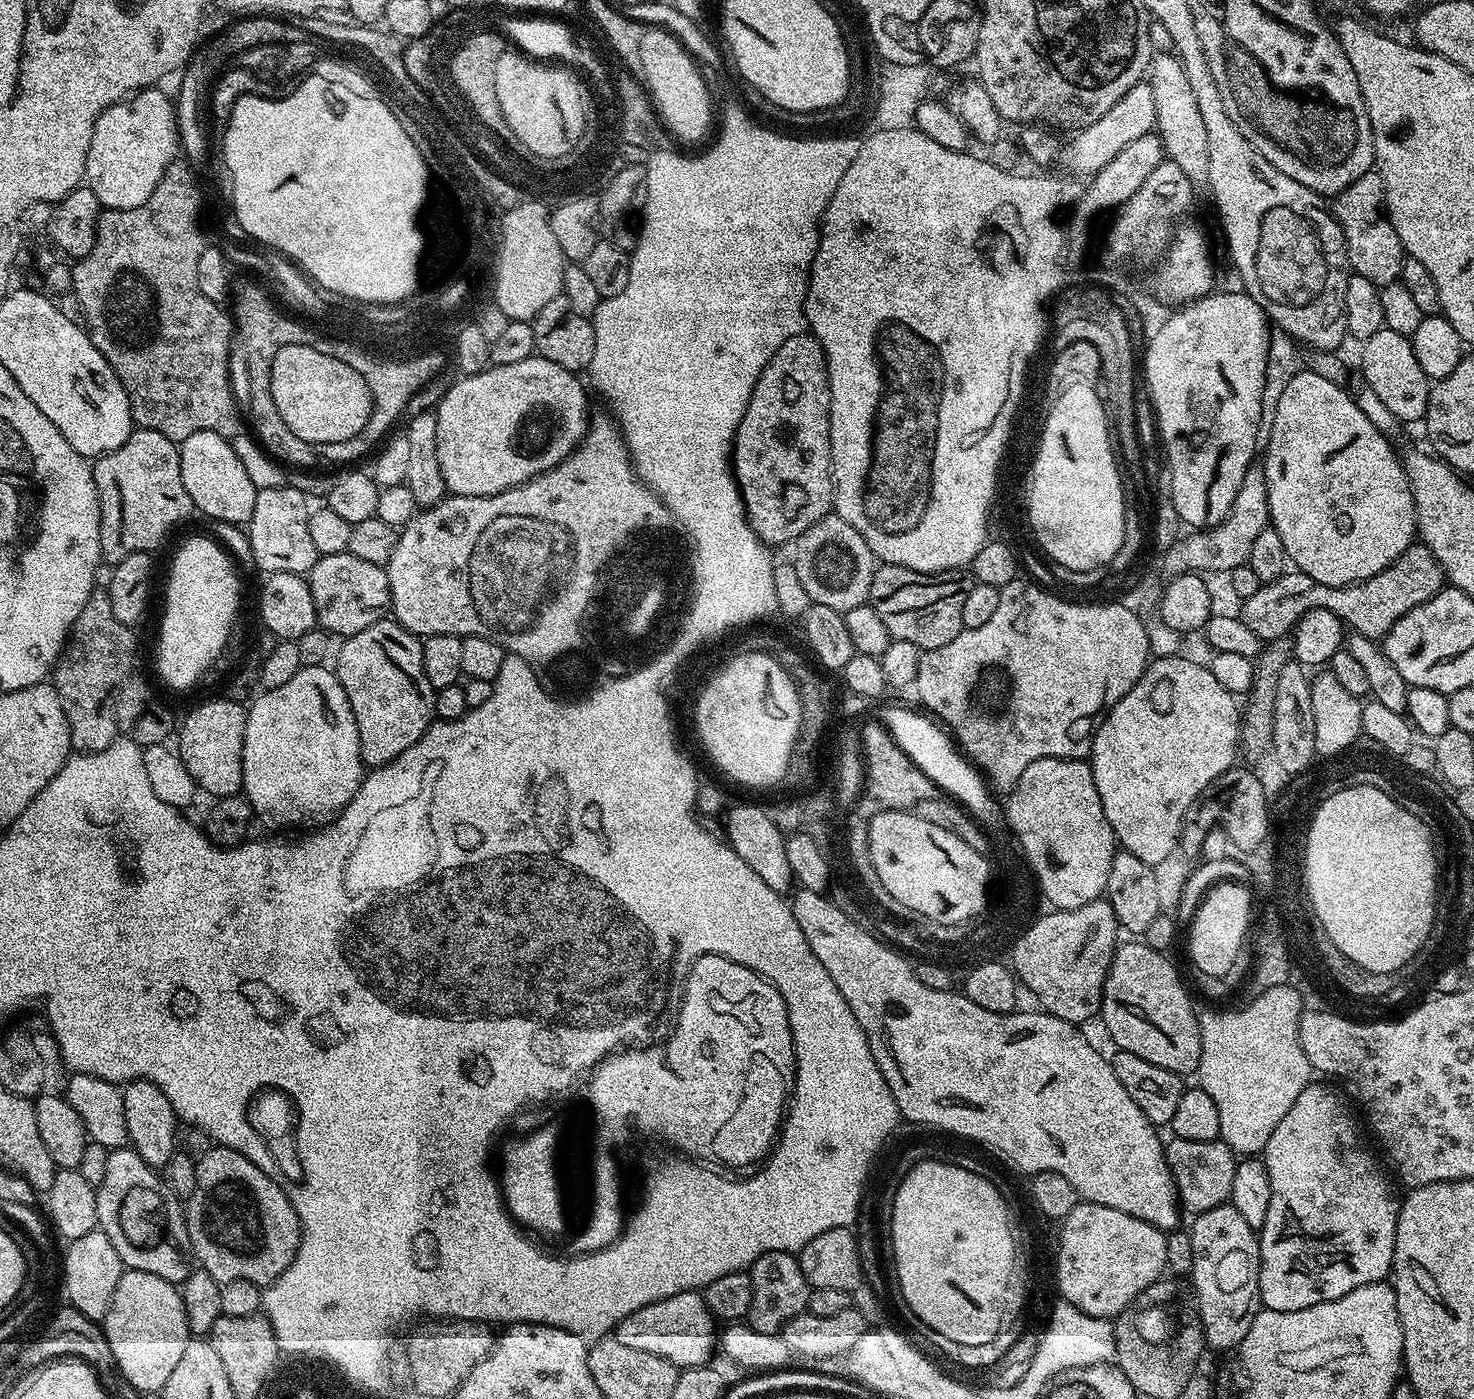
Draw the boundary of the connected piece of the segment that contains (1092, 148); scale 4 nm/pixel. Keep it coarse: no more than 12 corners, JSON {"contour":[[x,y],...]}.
{"contour":[[1135,84],[1058,156],[1092,178],[1153,131],[1156,95]]}

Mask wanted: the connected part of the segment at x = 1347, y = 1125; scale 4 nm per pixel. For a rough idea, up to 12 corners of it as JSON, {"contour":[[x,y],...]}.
{"contour":[[1316,1083],[1262,1153],[1260,1302],[1392,1271],[1401,1201]]}

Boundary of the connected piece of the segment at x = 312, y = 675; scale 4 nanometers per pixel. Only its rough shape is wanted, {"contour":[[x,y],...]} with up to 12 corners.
{"contour":[[331,667],[246,708],[242,792],[276,828],[331,824],[366,765]]}

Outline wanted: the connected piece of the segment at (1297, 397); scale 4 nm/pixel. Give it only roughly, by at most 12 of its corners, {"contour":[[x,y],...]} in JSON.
{"contour":[[1286,385],[1270,524],[1314,582],[1417,539],[1401,457],[1341,385]]}

